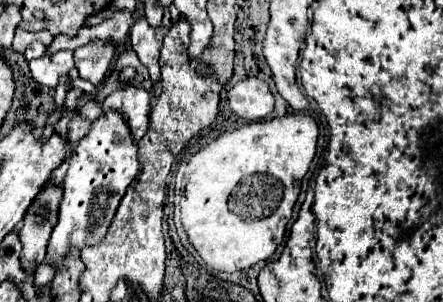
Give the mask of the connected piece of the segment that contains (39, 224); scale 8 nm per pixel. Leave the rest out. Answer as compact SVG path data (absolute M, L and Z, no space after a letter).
M50 182L40 192L40 196L30 206L28 214L18 226L18 234L22 242L22 260L24 260L26 270L34 270L44 260L50 232L56 226L56 214L58 214L60 200L62 200L62 188L52 186Z

